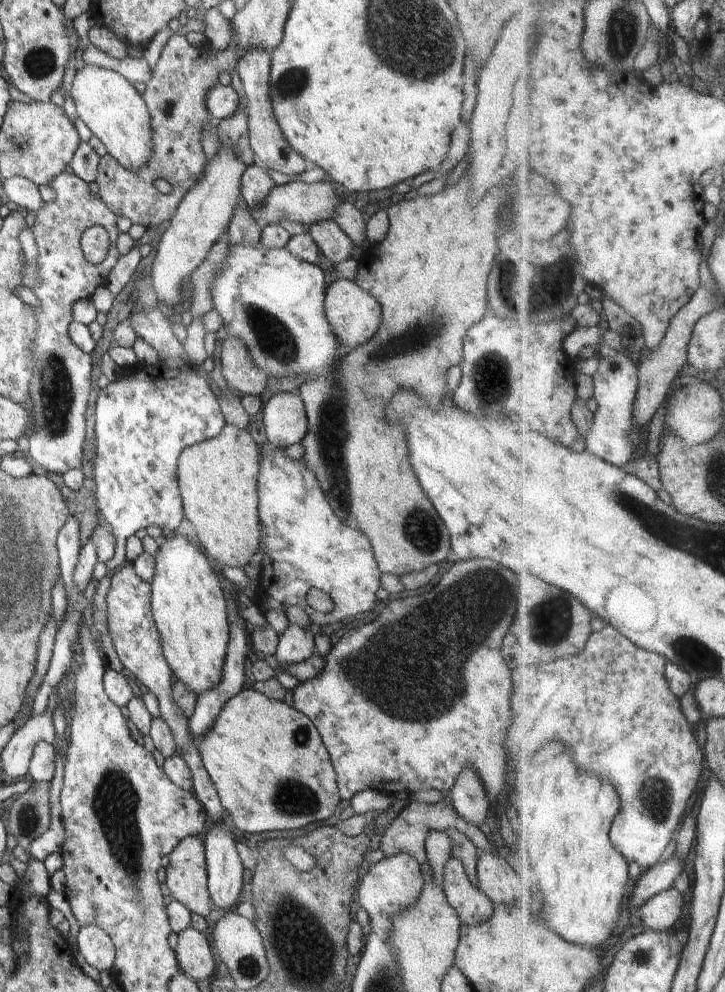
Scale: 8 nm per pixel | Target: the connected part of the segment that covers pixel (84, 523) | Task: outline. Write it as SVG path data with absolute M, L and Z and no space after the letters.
M16 450L16 454L13 454L13 457L27 461L34 473L45 476L60 490L61 497L64 498L69 512L78 520L81 534L80 544L84 548L87 540L90 539L93 528L98 525L96 492L94 494L94 480L92 480L92 468L95 468L95 465L92 464L92 458L83 458L84 468L81 468L81 471L86 476L86 480L84 480L84 486L78 492L74 492L74 490L70 490L64 484L61 475L42 468L28 453L22 454L22 452Z

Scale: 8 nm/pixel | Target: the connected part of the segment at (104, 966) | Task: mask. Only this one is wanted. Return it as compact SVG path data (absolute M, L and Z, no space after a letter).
M90 924L78 932L78 950L92 968L98 972L112 974L115 959L115 946L112 939L100 926Z

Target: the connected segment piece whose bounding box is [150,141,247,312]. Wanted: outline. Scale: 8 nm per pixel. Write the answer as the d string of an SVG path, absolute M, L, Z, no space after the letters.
M219 142L220 147L214 159L207 158L206 166L198 182L184 194L170 220L170 226L161 236L158 252L151 268L152 286L158 302L167 304L176 312L182 303L182 282L190 279L192 273L206 260L206 256L221 235L229 231L230 220L238 200L242 198L240 179L246 164L237 157L233 147Z

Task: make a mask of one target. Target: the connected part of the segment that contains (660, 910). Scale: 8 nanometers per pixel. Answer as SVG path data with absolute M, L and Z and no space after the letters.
M677 887L655 896L641 910L644 924L654 930L670 930L682 918L684 894Z

